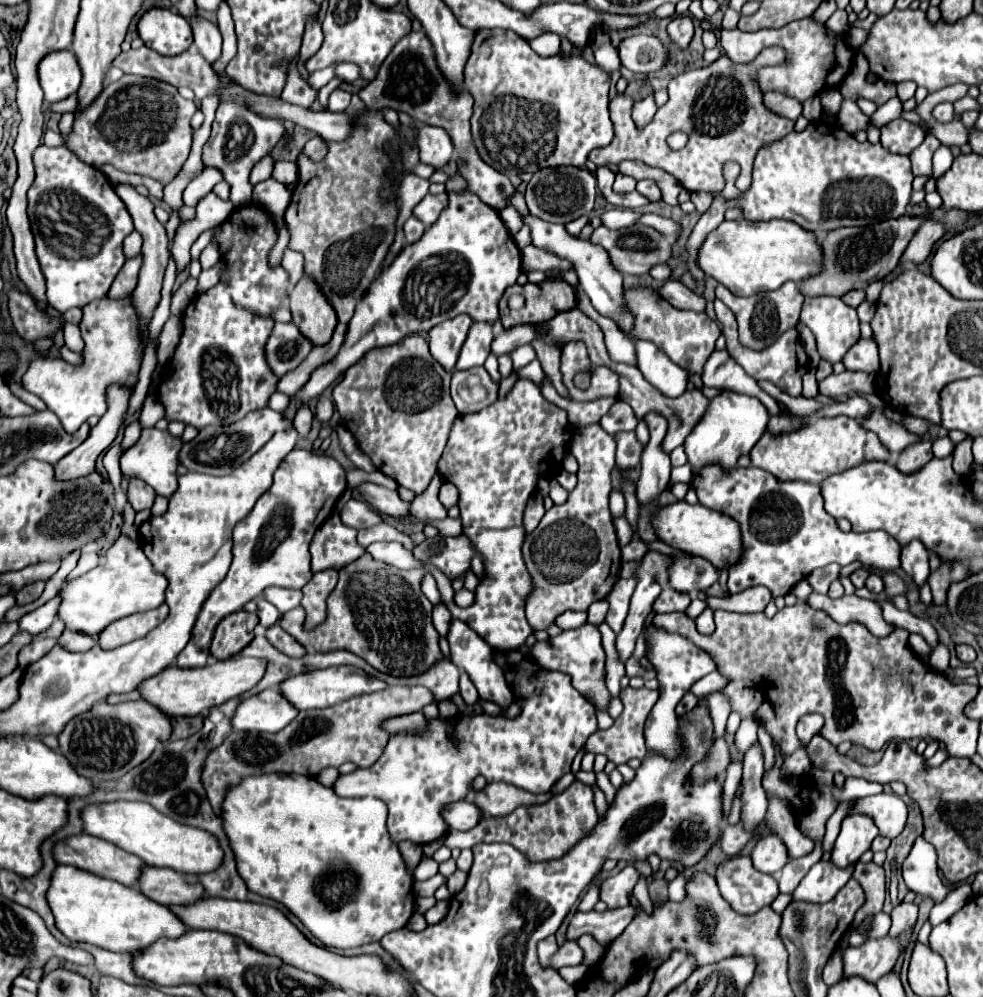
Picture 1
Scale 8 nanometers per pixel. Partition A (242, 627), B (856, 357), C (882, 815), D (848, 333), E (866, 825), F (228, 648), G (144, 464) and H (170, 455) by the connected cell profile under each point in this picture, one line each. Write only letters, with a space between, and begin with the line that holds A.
A F
B
C
D
E
G H

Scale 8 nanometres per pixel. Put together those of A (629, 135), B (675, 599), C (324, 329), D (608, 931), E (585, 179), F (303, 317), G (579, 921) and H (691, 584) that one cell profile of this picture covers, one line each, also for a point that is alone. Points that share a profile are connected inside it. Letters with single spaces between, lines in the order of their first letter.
A
B
C F
D G
E
H

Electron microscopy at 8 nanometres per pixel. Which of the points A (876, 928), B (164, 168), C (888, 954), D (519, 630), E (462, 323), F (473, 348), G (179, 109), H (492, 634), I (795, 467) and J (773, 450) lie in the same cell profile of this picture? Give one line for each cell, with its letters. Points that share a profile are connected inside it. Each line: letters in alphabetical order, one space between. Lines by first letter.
A
B G
C
D H
E
F
I J

